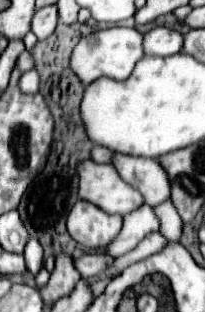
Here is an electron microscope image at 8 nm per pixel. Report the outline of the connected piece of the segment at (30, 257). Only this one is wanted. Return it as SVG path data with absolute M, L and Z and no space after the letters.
M31 238L27 242L27 246L25 246L23 256L25 256L25 262L27 262L27 270L31 274L37 274L41 270L41 266L43 266L43 246Z

